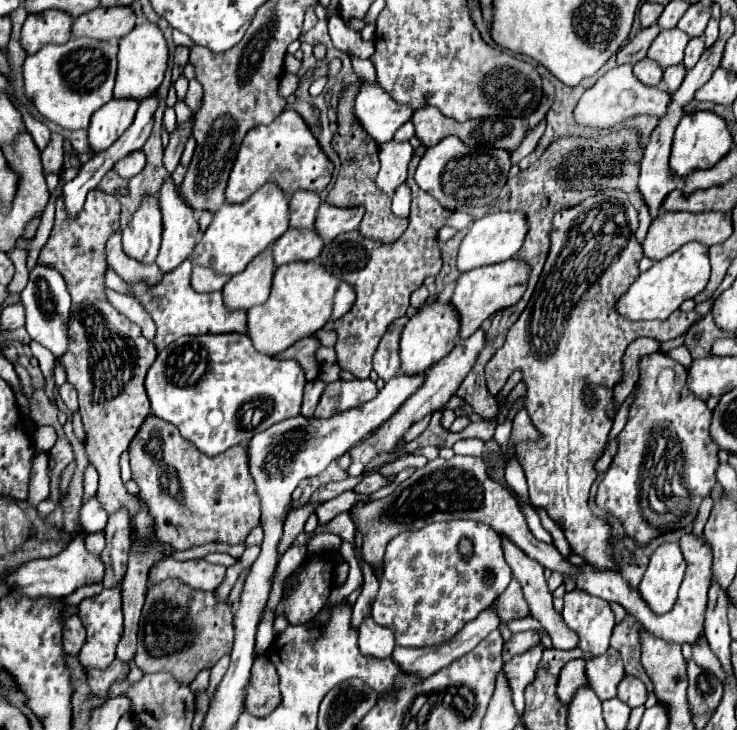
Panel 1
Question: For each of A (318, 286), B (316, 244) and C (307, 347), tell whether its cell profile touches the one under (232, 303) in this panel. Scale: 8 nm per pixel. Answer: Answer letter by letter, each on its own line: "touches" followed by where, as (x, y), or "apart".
A: touches (269, 293)
B: touches (272, 257)
C: apart

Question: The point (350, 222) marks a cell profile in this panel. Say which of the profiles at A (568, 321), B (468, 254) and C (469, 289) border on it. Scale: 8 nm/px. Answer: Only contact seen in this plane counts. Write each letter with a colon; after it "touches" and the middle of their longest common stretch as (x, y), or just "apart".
A: apart
B: apart
C: apart

